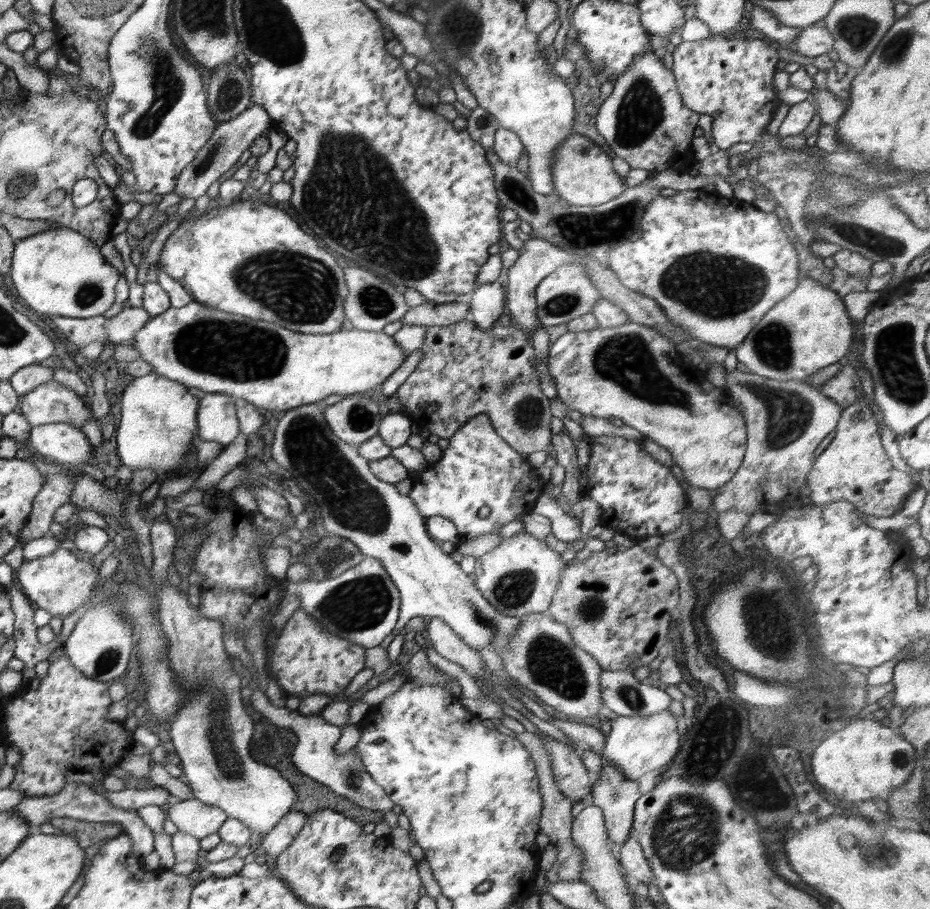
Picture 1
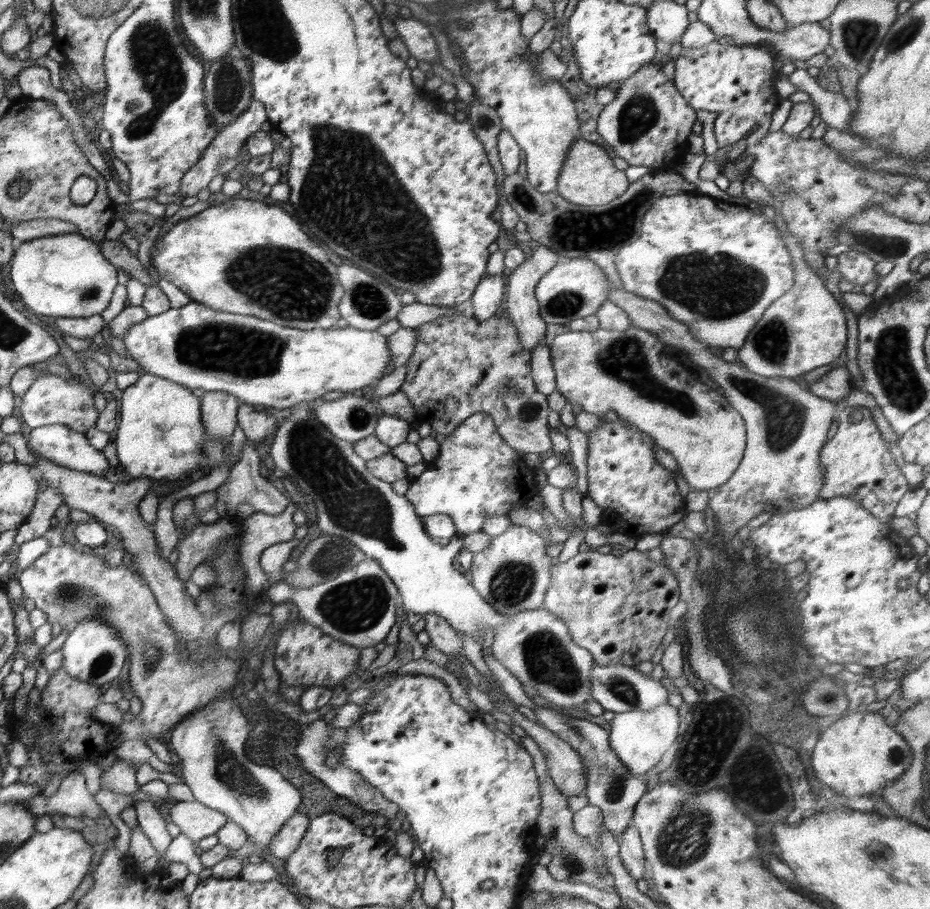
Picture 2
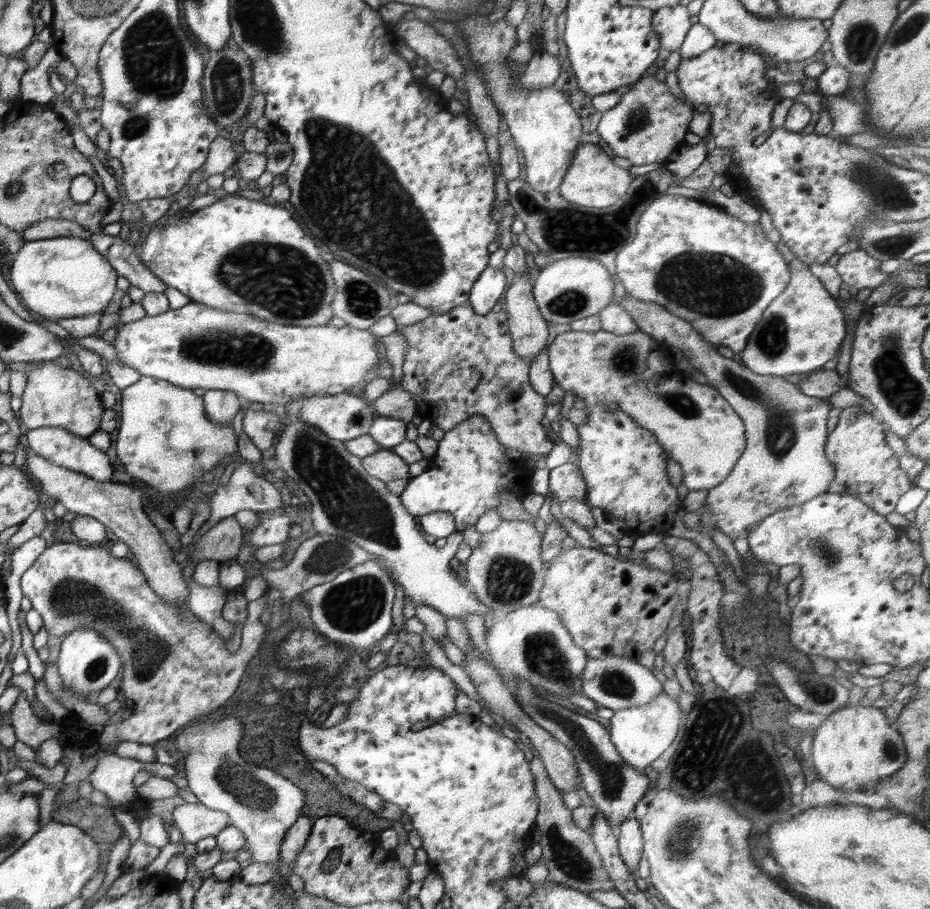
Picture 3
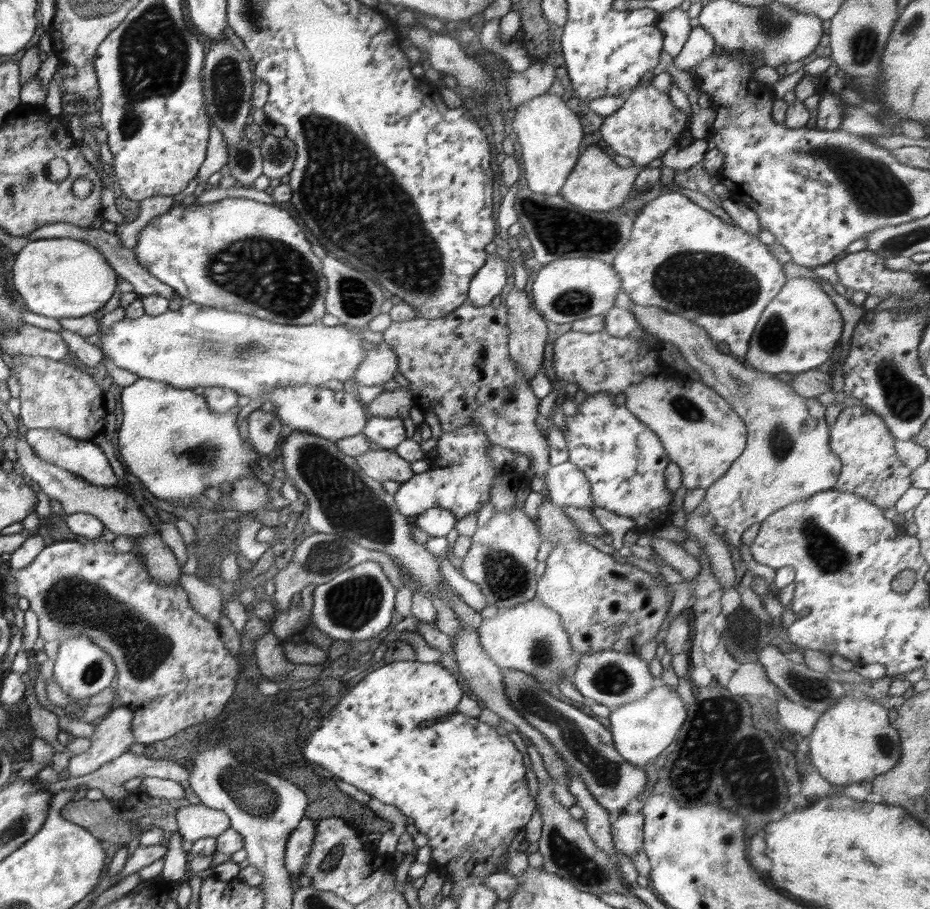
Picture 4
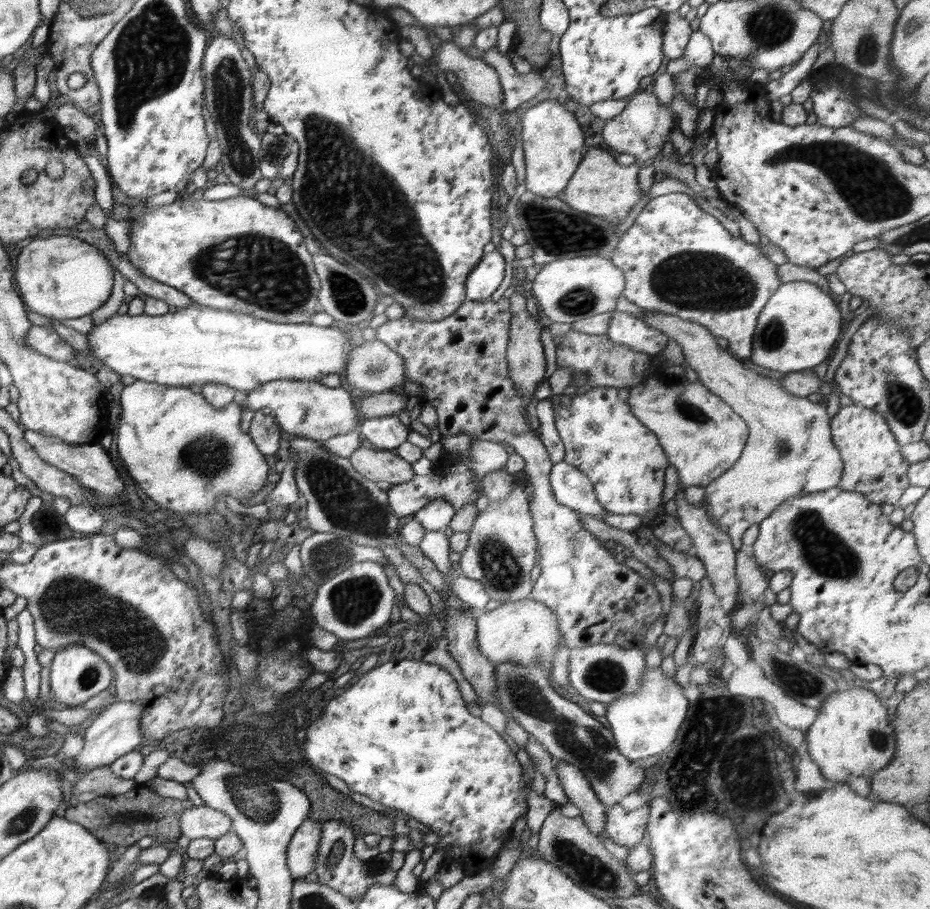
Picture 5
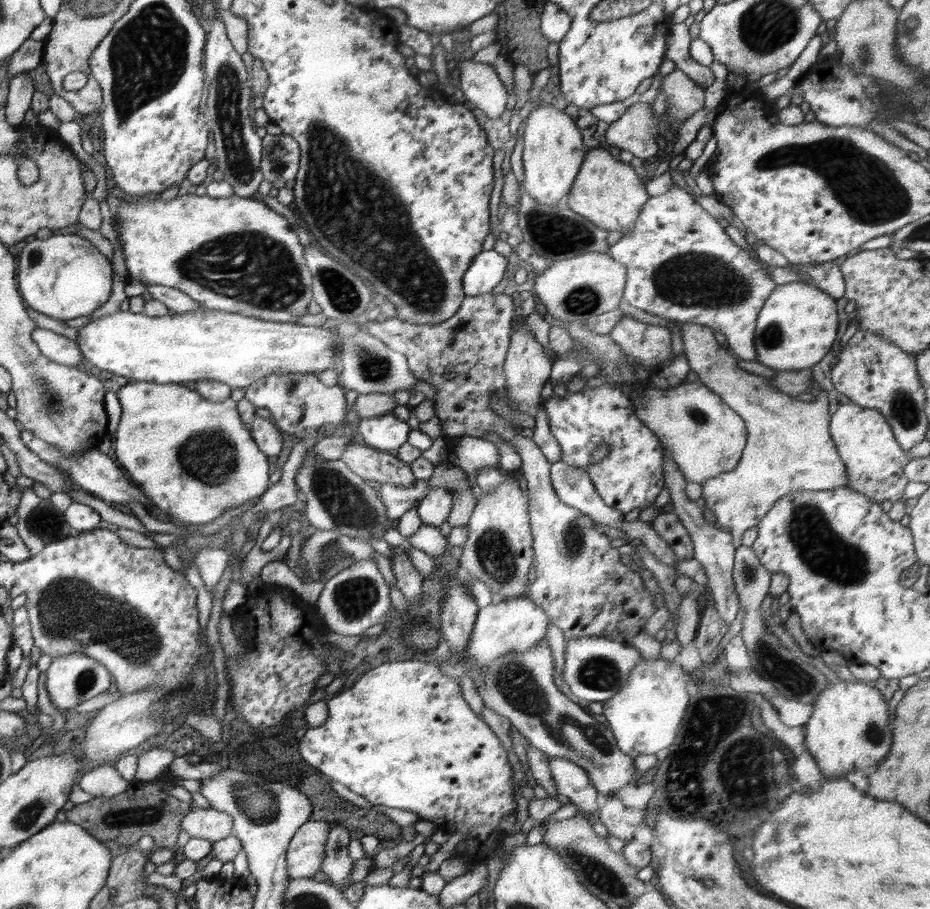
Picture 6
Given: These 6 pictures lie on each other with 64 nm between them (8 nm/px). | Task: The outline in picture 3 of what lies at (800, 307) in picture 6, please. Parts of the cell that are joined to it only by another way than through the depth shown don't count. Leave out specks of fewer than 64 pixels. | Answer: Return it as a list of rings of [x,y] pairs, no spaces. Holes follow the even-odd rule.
[[[789,257],[788,266],[791,271],[788,286],[766,307],[737,358],[756,374],[796,379],[803,372],[822,367],[838,354],[846,322],[839,304],[807,265]]]

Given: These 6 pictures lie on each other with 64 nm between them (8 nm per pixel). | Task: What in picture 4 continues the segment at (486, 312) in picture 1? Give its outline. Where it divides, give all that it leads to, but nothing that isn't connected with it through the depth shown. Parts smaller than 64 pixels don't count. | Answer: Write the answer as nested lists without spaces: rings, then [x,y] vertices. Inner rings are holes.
[[[497,253],[488,254],[484,266],[470,281],[467,301],[476,306],[488,306],[509,280],[511,278],[506,261]]]

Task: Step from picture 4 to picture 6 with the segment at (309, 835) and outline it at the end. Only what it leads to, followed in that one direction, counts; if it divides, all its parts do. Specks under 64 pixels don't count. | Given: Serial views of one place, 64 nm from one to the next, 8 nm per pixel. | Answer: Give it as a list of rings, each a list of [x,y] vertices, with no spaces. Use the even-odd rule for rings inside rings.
[[[309,820],[296,831],[286,855],[291,879],[312,878],[320,871],[330,825],[326,821]]]

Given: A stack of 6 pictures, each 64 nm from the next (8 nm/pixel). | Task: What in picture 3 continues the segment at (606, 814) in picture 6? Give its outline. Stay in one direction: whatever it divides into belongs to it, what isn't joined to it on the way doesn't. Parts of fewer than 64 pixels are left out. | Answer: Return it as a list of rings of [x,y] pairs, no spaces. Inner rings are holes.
[[[628,817],[615,830],[617,831],[619,855],[636,876],[640,859],[643,857],[643,838],[638,819]]]

